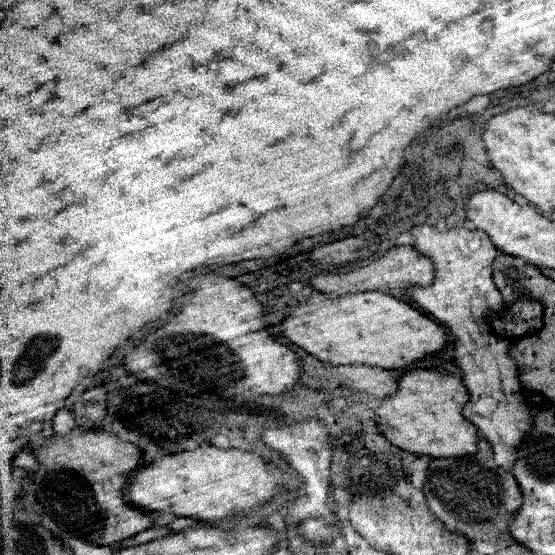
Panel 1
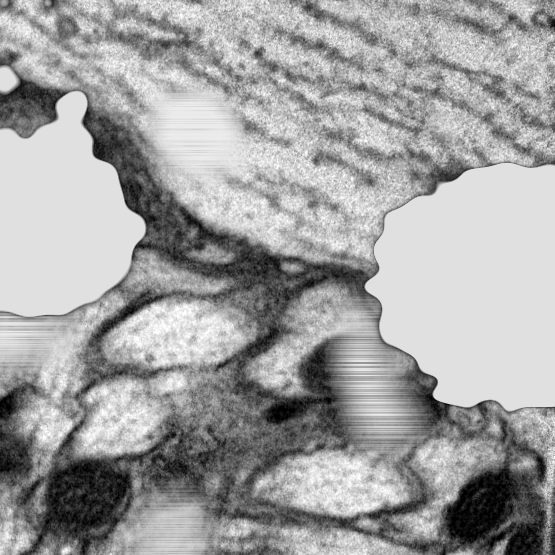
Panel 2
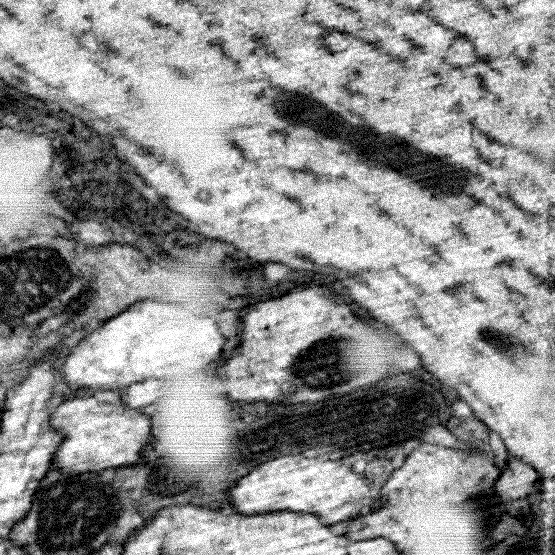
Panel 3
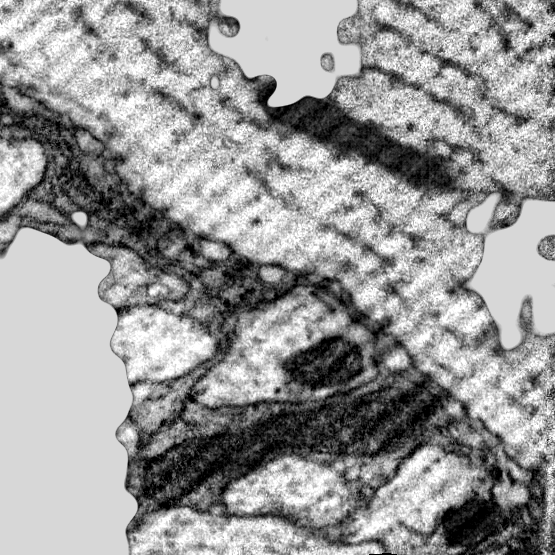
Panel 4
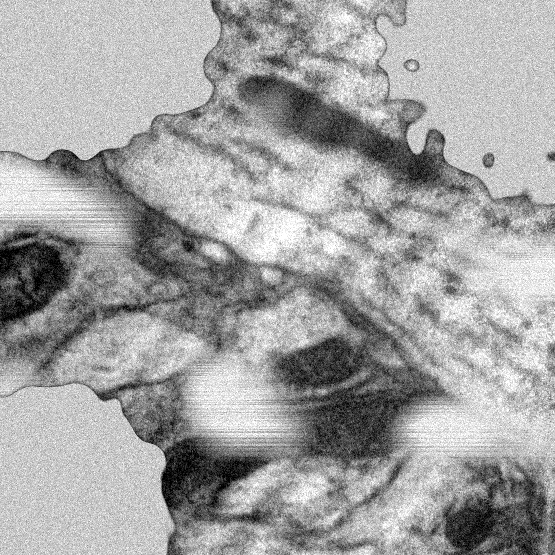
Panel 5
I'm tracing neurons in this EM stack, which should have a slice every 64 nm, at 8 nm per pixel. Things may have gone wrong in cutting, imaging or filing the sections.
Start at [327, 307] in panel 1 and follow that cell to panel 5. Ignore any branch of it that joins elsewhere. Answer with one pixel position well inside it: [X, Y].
[121, 348]

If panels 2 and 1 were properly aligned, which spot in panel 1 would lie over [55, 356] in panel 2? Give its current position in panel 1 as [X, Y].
[499, 356]

